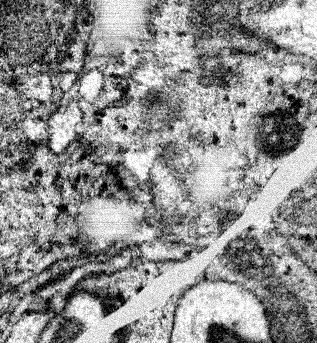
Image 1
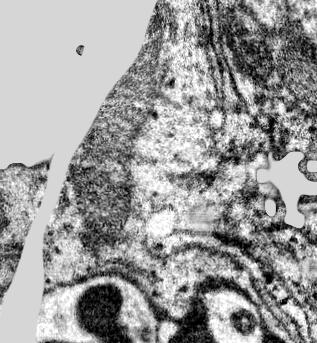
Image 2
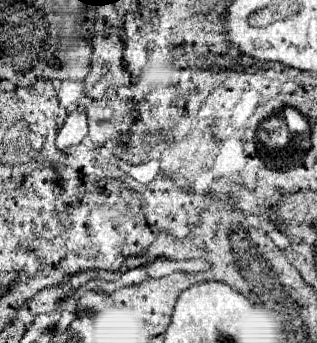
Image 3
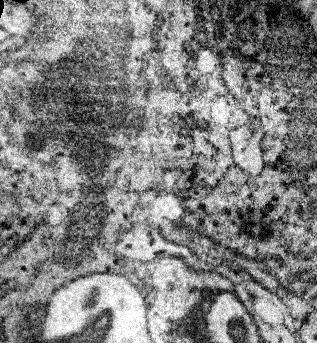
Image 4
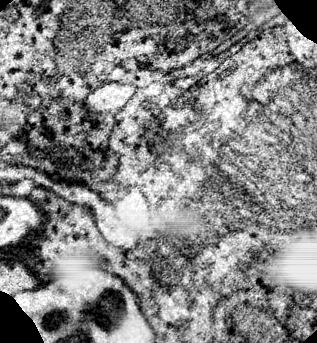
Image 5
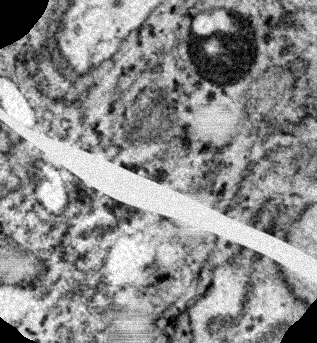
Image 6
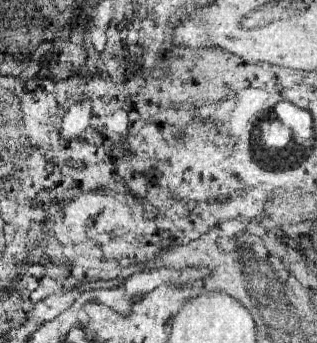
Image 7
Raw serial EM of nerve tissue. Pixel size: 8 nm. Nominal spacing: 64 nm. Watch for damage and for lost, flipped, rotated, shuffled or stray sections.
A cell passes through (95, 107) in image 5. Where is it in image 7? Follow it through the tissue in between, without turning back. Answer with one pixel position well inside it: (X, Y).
(77, 118)

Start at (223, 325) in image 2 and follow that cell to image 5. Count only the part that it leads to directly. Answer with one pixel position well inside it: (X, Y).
(3, 222)

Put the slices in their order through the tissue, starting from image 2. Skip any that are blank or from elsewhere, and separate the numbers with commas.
2, 5, 4, 1, 3, 7, 6

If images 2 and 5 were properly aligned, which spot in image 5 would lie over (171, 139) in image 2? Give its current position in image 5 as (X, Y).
(188, 147)

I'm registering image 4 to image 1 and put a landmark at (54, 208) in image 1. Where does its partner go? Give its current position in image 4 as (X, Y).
(258, 219)

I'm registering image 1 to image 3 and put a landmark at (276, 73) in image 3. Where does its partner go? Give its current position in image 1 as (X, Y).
(270, 66)

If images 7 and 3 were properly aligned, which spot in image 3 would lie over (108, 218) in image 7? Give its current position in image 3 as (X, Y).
(108, 218)

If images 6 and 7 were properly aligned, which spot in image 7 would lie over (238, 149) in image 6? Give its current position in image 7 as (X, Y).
(220, 215)

